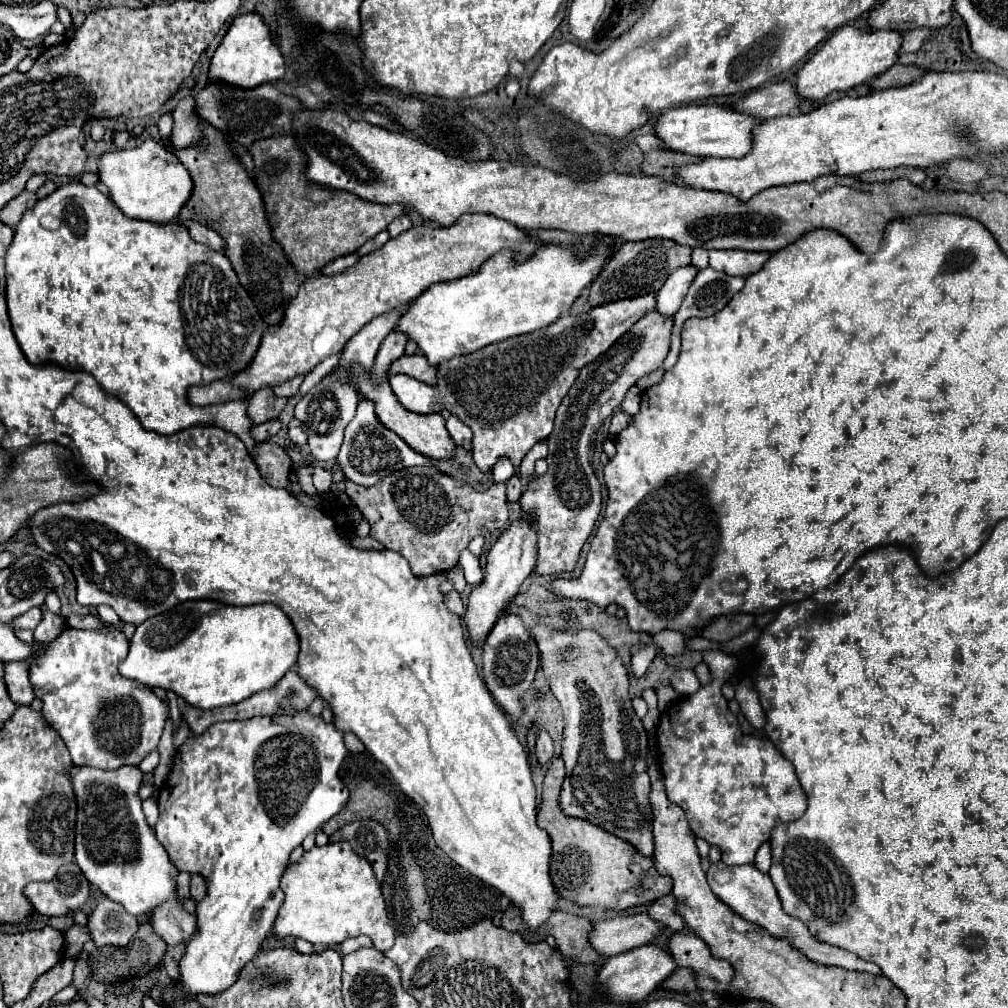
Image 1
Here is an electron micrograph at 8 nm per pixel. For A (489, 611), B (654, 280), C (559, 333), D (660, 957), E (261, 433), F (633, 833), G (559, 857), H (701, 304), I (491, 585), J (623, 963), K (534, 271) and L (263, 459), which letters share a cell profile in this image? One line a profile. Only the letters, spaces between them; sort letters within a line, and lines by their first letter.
A I
B
C
D J
E
F
G
H
K
L

